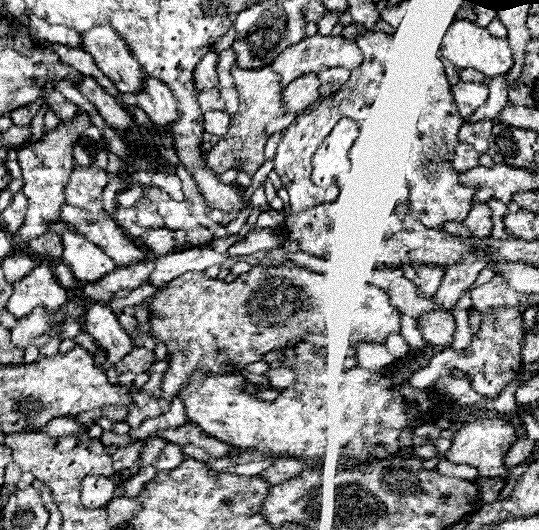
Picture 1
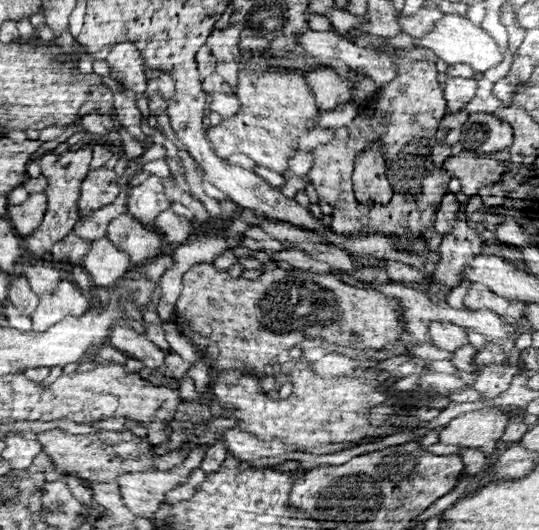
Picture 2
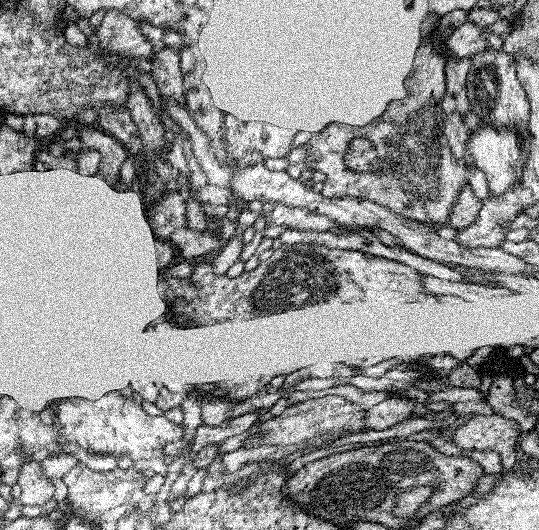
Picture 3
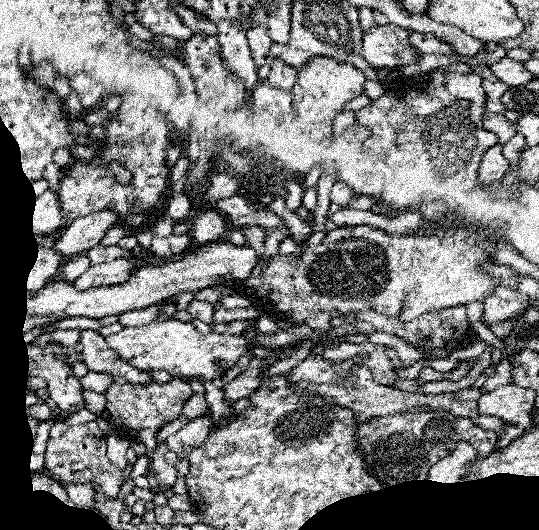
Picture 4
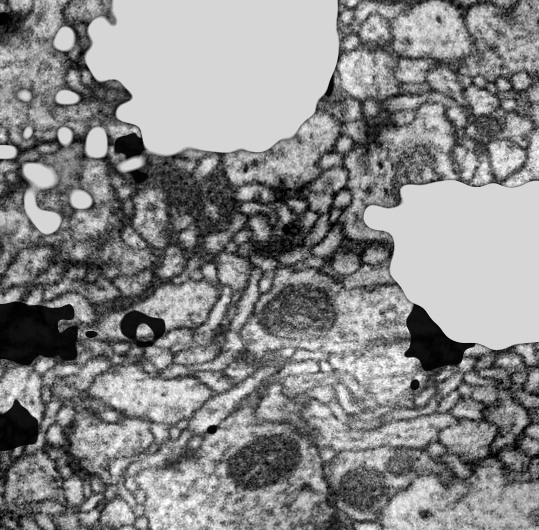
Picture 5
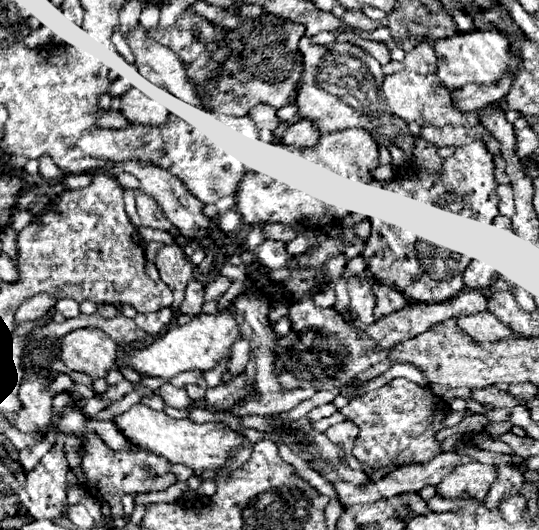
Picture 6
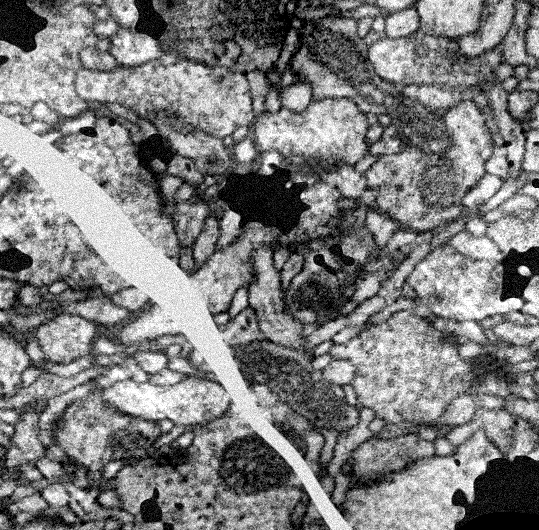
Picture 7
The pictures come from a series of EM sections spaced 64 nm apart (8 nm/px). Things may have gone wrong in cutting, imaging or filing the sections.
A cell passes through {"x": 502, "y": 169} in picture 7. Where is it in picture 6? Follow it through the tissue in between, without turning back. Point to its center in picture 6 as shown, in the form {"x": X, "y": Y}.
{"x": 504, "y": 193}

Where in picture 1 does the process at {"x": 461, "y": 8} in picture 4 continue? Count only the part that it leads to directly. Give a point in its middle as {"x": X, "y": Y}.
{"x": 467, "y": 45}

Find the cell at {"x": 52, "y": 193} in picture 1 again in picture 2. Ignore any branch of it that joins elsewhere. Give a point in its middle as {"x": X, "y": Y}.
{"x": 67, "y": 170}

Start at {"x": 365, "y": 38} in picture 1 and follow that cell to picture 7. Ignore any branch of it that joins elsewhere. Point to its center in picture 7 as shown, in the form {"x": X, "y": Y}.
{"x": 425, "y": 196}

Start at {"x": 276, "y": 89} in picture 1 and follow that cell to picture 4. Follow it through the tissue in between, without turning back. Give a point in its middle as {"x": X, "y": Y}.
{"x": 321, "y": 89}

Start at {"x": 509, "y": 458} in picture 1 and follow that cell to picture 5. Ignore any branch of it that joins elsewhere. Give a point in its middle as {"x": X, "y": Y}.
{"x": 514, "y": 458}

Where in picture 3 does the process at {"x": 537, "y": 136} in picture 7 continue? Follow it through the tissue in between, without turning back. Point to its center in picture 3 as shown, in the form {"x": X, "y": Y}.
{"x": 501, "y": 163}

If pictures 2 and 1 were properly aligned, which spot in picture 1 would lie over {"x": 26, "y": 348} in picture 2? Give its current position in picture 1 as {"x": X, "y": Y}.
{"x": 1, "y": 332}

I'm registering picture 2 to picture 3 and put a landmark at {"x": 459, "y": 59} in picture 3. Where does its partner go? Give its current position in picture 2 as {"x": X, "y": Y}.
{"x": 458, "y": 109}

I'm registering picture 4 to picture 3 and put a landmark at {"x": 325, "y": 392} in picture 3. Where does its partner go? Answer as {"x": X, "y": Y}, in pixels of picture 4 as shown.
{"x": 372, "y": 343}

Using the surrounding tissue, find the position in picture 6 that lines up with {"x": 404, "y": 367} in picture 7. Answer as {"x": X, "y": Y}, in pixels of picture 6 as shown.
{"x": 400, "y": 428}

